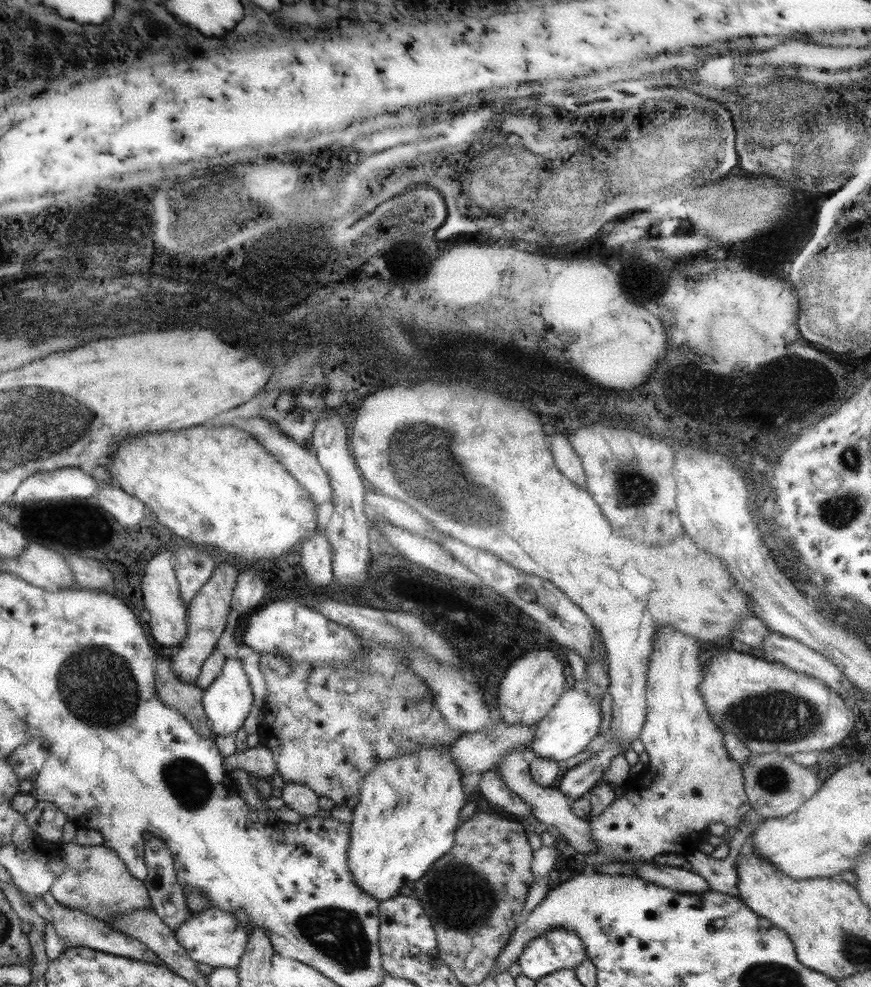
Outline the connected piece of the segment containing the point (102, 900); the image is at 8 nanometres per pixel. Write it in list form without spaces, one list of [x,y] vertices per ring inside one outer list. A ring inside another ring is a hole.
[[[74,842],[62,844],[61,852],[66,865],[49,888],[49,893],[61,905],[97,918],[128,914],[130,910],[150,907],[150,895],[144,881],[130,874],[124,861],[120,860],[114,850],[106,848],[103,844],[88,846]]]

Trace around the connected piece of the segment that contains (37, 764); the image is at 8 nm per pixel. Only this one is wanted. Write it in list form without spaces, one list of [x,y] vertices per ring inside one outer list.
[[[34,738],[16,747],[16,751],[12,751],[6,759],[12,764],[20,782],[23,780],[34,782],[40,772],[43,772],[44,764],[48,760],[48,749],[38,738]]]

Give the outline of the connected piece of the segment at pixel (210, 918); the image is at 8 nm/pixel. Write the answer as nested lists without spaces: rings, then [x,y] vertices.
[[[208,908],[198,914],[192,914],[175,930],[176,939],[184,947],[186,955],[190,955],[197,963],[210,964],[214,969],[220,967],[236,969],[246,950],[249,935],[249,926],[240,926],[234,913],[224,912],[218,908]]]

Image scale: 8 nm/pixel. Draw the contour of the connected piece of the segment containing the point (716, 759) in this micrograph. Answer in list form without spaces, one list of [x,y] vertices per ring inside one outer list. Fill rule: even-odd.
[[[659,627],[652,643],[646,683],[648,706],[640,740],[650,756],[648,774],[600,815],[589,821],[594,853],[586,856],[590,866],[626,858],[653,861],[658,854],[693,852],[705,842],[708,826],[722,822],[736,827],[751,811],[744,788],[743,768],[728,754],[723,734],[710,719],[698,691],[704,680],[700,642],[669,627]]]

